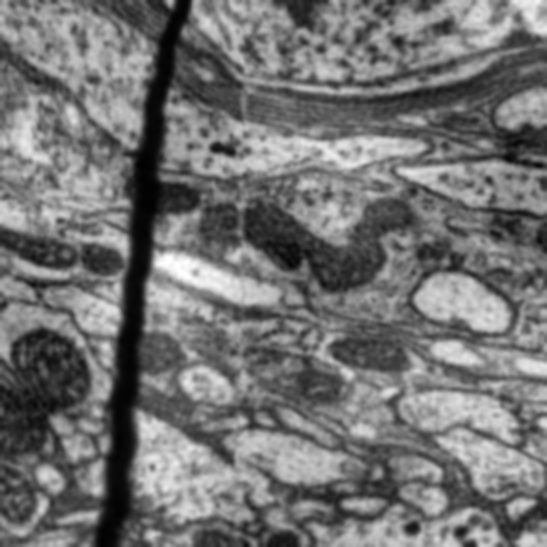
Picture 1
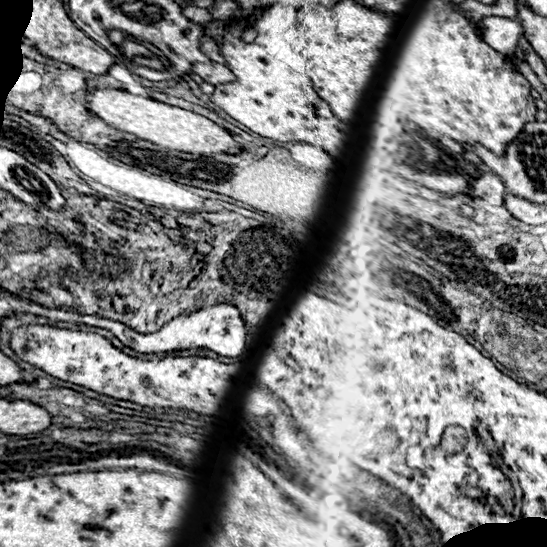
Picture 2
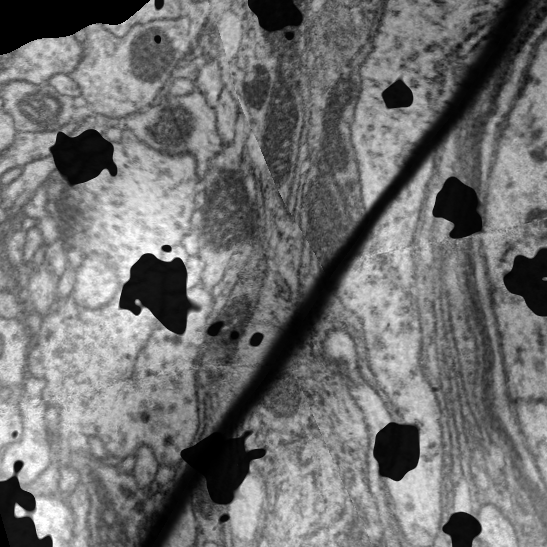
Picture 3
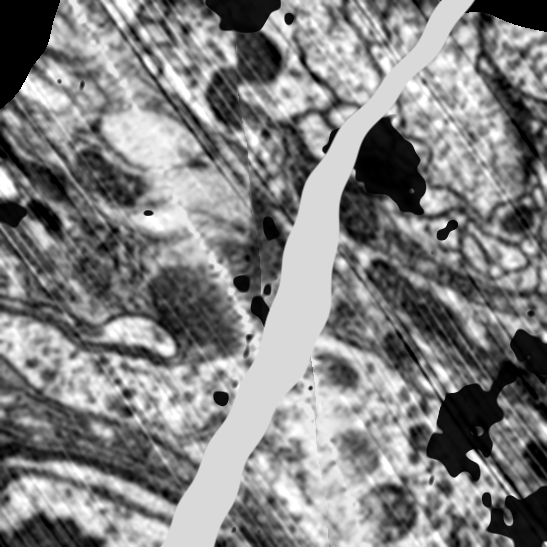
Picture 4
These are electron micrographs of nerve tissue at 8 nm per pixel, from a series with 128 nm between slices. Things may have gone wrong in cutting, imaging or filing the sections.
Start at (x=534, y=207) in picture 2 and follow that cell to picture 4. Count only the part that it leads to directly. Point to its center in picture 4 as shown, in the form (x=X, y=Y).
(x=471, y=248)

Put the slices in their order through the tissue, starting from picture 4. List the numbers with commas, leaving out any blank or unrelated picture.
4, 2, 3, 1

